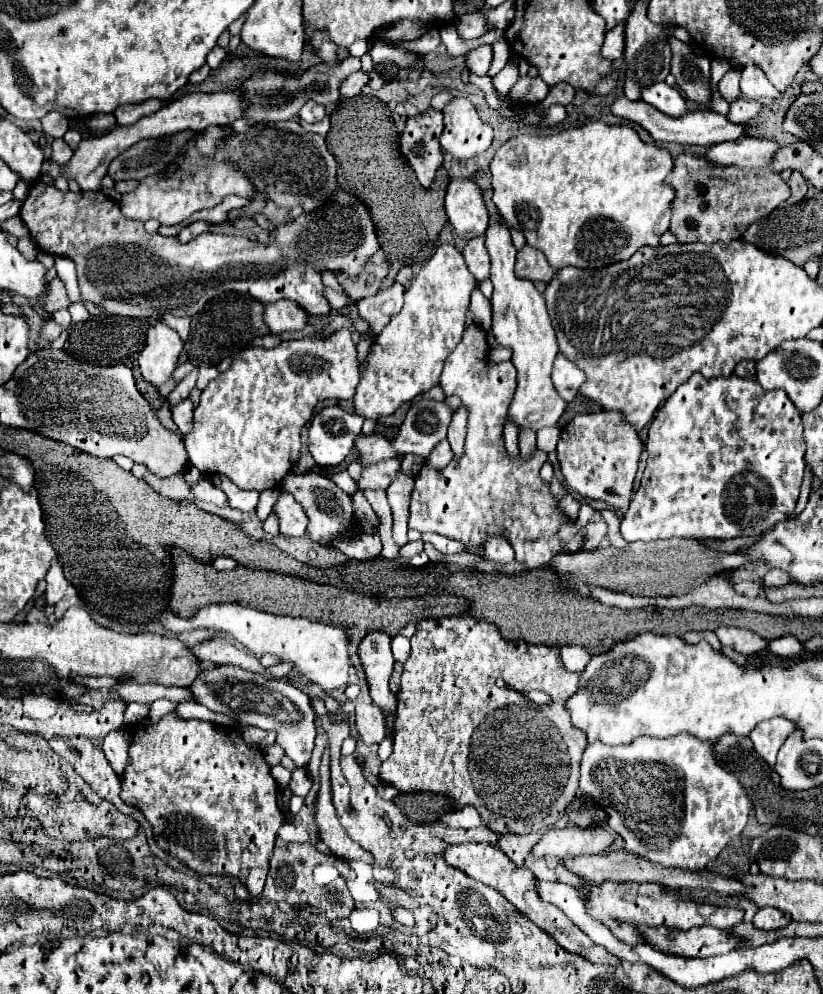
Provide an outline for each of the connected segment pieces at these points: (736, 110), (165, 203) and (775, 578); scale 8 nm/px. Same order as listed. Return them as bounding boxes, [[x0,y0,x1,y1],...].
[[728,99,763,123],[118,127,256,225],[764,571,790,587]]

